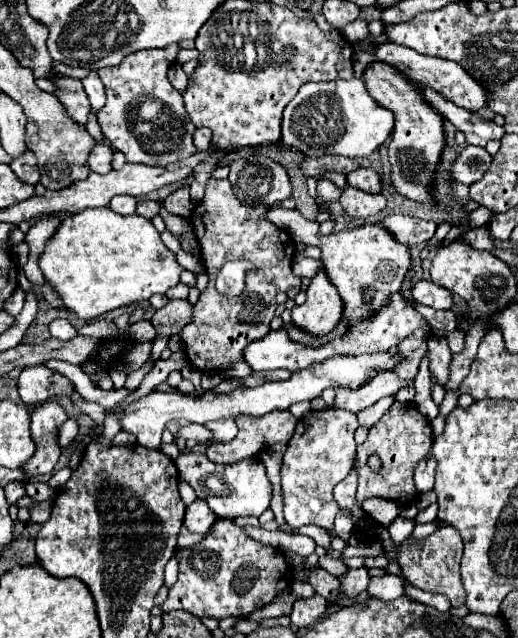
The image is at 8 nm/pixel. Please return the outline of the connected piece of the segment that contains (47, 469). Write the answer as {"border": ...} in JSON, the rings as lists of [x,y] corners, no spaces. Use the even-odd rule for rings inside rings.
{"border":[[[46,400],[30,414],[30,432],[36,452],[20,466],[24,476],[18,482],[26,482],[34,476],[44,476],[54,470],[61,455],[60,446],[56,446],[56,430],[62,422],[66,422],[66,418],[66,410],[56,400]]]}

